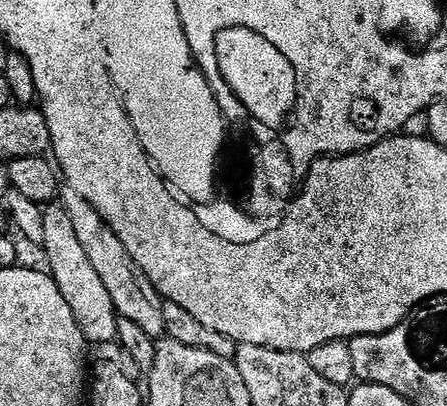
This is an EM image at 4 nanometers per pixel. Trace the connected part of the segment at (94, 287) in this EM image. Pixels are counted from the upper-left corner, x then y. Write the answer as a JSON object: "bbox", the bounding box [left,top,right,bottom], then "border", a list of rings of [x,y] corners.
{"bbox":[40,203,117,345],"border":[[[54,203],[44,206],[44,240],[40,248],[45,252],[47,272],[59,287],[63,299],[67,299],[67,307],[71,307],[71,315],[75,315],[75,323],[83,331],[86,342],[105,345],[117,341],[117,308],[111,303],[111,295],[104,285],[103,279],[95,272],[87,251],[79,243],[75,226],[67,215],[64,204]]]}

